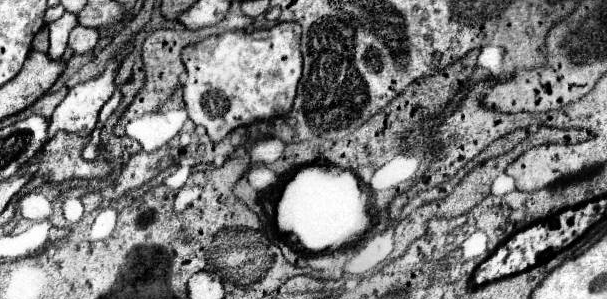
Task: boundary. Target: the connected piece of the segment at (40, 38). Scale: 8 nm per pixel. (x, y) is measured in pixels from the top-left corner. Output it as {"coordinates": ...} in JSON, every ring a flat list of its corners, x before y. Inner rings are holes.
{"coordinates":[[43,27,43,29,35,35,35,39,33,39,33,49,35,49,35,51,41,51,41,53,45,53,45,51,49,49,49,31,47,31,47,27]]}

